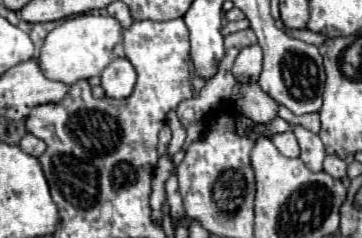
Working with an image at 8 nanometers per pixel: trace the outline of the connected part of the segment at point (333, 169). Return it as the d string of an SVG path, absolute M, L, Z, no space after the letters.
M326 155L324 159L324 171L336 179L344 179L346 177L346 161L334 157L334 155Z

